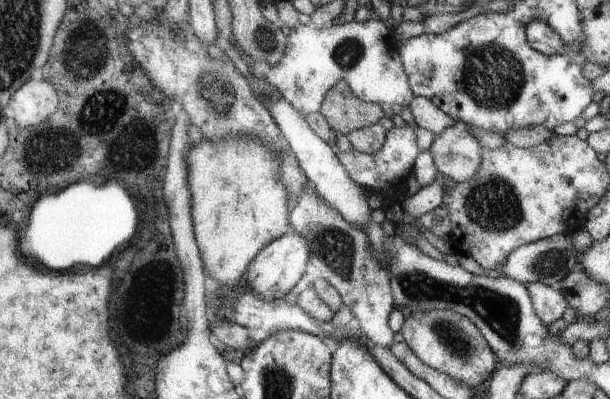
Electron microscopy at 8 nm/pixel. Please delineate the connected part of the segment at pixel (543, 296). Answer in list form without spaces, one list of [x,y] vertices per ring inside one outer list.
[[[536,283],[528,284],[526,289],[536,315],[546,327],[550,327],[553,322],[560,319],[569,308],[566,298],[554,286]]]

